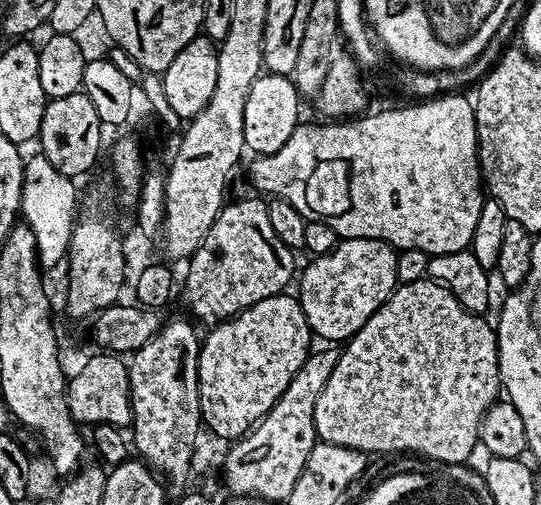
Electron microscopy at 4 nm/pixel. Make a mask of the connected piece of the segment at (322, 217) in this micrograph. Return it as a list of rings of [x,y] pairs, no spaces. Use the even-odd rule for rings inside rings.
[[[461,93],[442,94],[436,98],[410,102],[410,107],[389,107],[386,111],[375,112],[374,115],[365,113],[344,121],[302,122],[291,133],[291,137],[287,137],[283,149],[270,155],[256,156],[252,160],[254,163],[249,167],[249,179],[257,190],[254,192],[295,205],[295,209],[299,209],[299,213],[307,221],[331,225],[331,229],[335,229],[335,233],[341,239],[378,239],[390,243],[394,249],[402,251],[419,249],[431,257],[466,250],[475,237],[475,225],[479,221],[479,213],[483,209],[487,195],[483,190],[481,165],[477,161],[477,118],[473,112],[473,103],[465,100],[463,96],[465,95]]]

